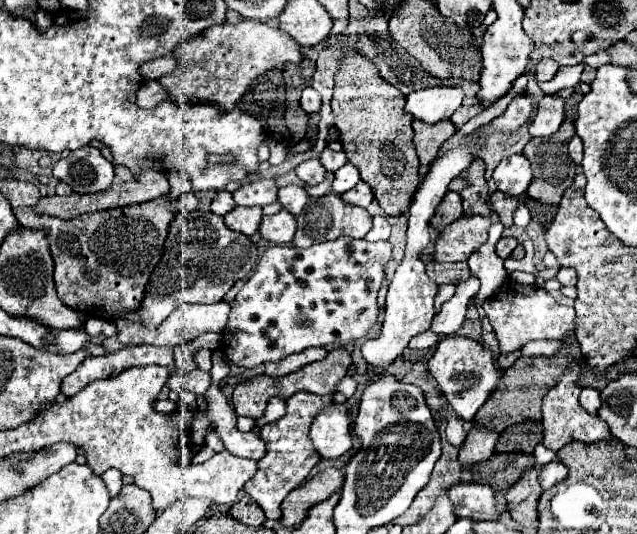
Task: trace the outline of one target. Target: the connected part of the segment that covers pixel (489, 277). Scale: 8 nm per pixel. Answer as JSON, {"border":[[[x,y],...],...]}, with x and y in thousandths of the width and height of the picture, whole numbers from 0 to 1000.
{"border":[[[774,418],[768,429],[765,455],[755,466],[749,466],[733,489],[739,511],[755,526],[755,541],[752,541],[755,564],[768,560],[796,522],[790,485],[777,474],[777,455],[786,448],[786,436],[790,436],[790,421]]]}

